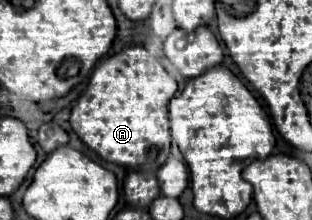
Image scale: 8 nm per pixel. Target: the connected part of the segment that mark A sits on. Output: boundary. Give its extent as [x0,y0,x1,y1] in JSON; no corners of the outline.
[69,46,177,172]

